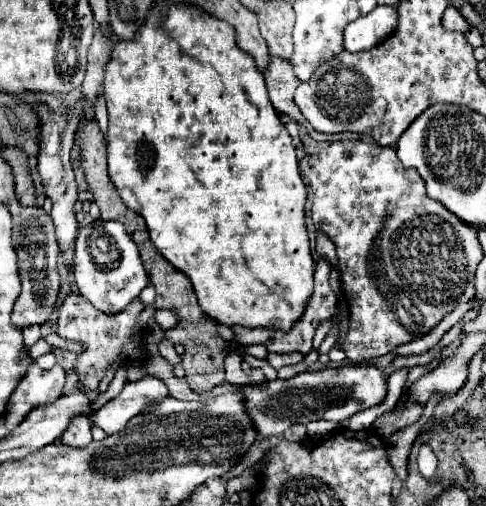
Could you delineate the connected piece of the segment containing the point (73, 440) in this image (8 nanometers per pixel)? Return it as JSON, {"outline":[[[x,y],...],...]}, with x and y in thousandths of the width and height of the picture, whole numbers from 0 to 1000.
{"outline":[[[156,824],[128,860],[128,875],[144,883],[177,883],[189,872],[189,836],[177,824]]]}

